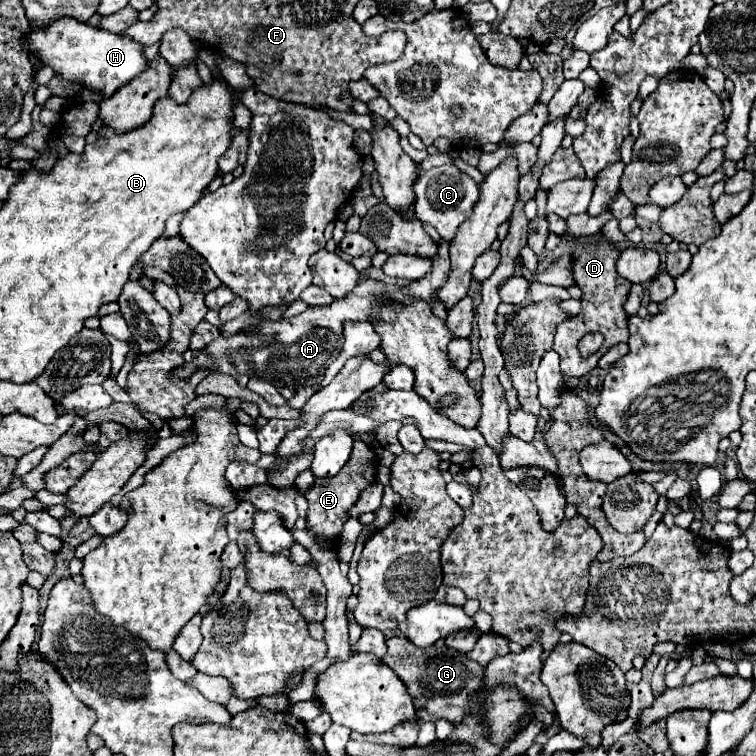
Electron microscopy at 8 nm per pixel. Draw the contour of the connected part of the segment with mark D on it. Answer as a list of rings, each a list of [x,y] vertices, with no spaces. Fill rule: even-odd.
[[[602,241],[602,243],[590,243],[590,245],[578,245],[572,253],[572,271],[574,271],[574,283],[582,289],[582,309],[578,315],[566,319],[564,323],[560,323],[556,337],[554,337],[554,351],[560,355],[560,369],[562,375],[566,377],[584,377],[588,375],[598,359],[616,343],[626,343],[628,341],[628,313],[624,311],[624,301],[630,293],[632,283],[628,283],[628,279],[622,279],[616,271],[616,259],[618,259],[620,251],[616,249],[614,243]],[[598,331],[604,335],[604,343],[602,347],[590,355],[588,359],[582,359],[578,353],[578,341],[582,339],[582,335]]]

